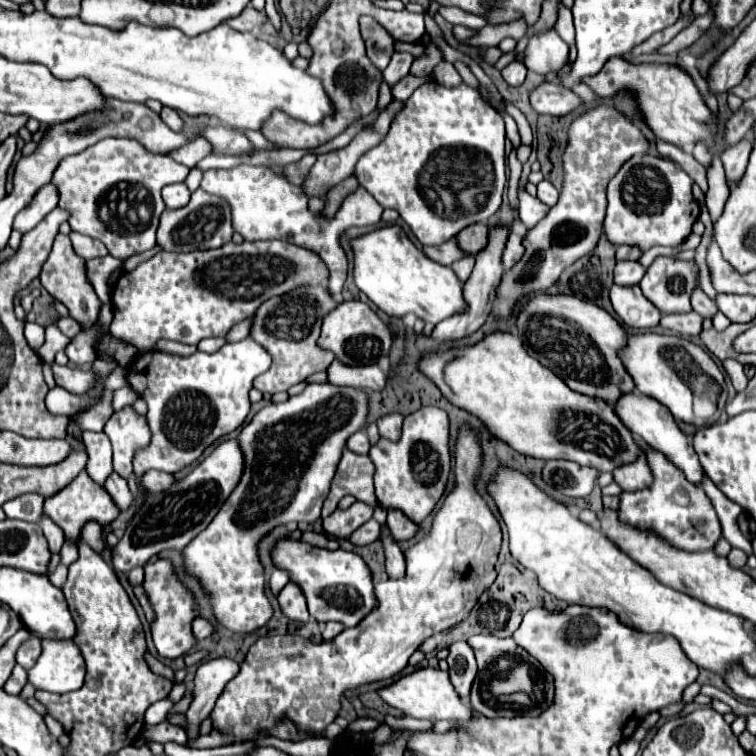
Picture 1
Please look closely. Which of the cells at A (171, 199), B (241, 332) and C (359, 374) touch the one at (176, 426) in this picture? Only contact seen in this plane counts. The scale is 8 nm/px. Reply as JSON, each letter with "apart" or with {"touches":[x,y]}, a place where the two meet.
{"A":"apart","B":{"touches":[236,341]},"C":"apart"}

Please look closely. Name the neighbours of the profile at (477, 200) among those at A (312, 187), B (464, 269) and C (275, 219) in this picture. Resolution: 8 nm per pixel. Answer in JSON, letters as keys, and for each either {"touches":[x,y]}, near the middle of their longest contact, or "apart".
{"A":{"touches":[382,139]},"B":"apart","C":{"touches":[372,196]}}

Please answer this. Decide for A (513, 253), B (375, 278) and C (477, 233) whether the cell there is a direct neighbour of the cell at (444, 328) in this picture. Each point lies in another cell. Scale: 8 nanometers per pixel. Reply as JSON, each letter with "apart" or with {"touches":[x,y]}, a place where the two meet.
{"A":{"touches":[503,251]},"B":{"touches":[456,312]},"C":{"touches":[484,245]}}

